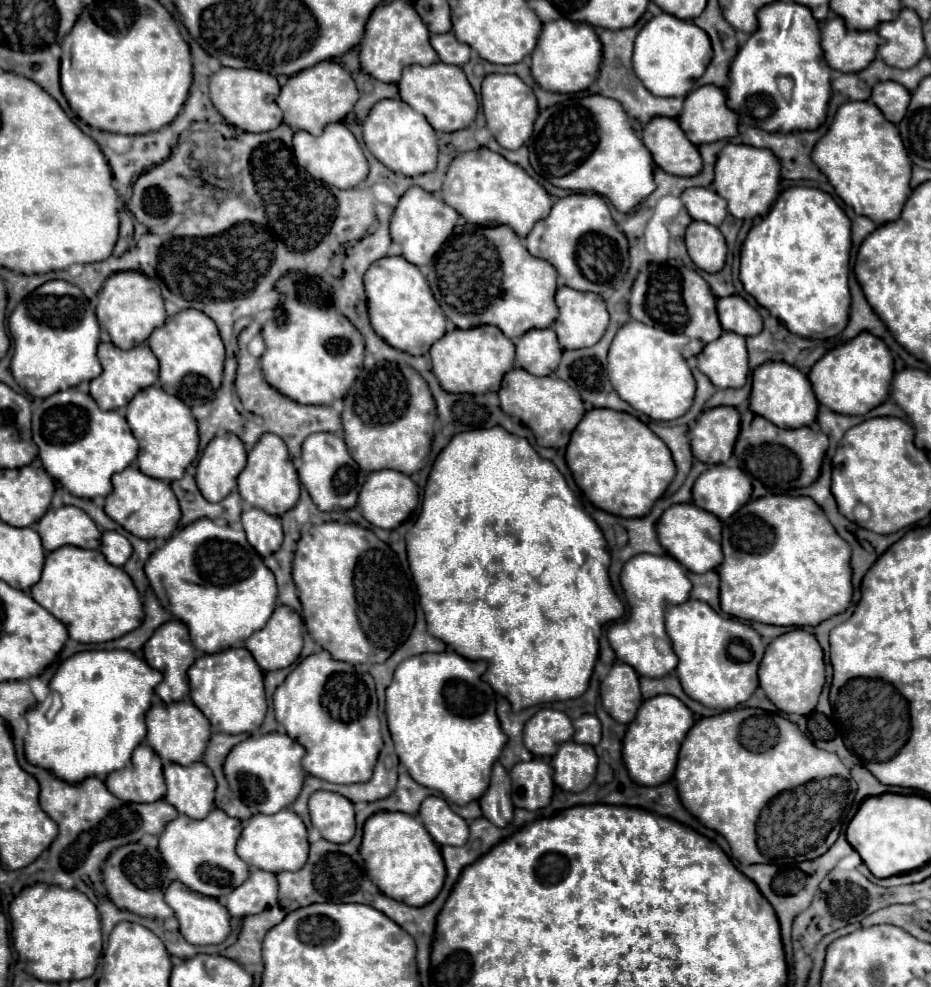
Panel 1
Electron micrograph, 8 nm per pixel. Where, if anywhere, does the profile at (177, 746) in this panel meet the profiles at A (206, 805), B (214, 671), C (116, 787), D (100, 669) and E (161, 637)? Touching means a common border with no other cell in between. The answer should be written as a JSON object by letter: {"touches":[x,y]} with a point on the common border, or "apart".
{"A":{"touches":[189,764]},"B":{"touches":[202,712]},"C":{"touches":[151,747]},"D":{"touches":[145,722]},"E":{"touches":[172,702]}}

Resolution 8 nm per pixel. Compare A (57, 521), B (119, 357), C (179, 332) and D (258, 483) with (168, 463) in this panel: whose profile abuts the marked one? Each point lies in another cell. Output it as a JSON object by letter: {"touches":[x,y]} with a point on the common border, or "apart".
{"A":"apart","B":{"touches":[139,391]},"C":{"touches":[174,395]},"D":"apart"}

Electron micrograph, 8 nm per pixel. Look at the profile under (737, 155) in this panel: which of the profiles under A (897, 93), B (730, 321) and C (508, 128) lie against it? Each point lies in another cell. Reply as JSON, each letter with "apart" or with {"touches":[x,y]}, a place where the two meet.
{"A":"apart","B":"apart","C":"apart"}

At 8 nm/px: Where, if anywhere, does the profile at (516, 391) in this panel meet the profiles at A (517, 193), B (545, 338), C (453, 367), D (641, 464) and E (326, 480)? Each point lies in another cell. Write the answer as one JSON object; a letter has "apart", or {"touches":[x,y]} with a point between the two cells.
{"A":"apart","B":{"touches":[532,373]},"C":{"touches":[503,378]},"D":{"touches":[575,428]},"E":"apart"}

